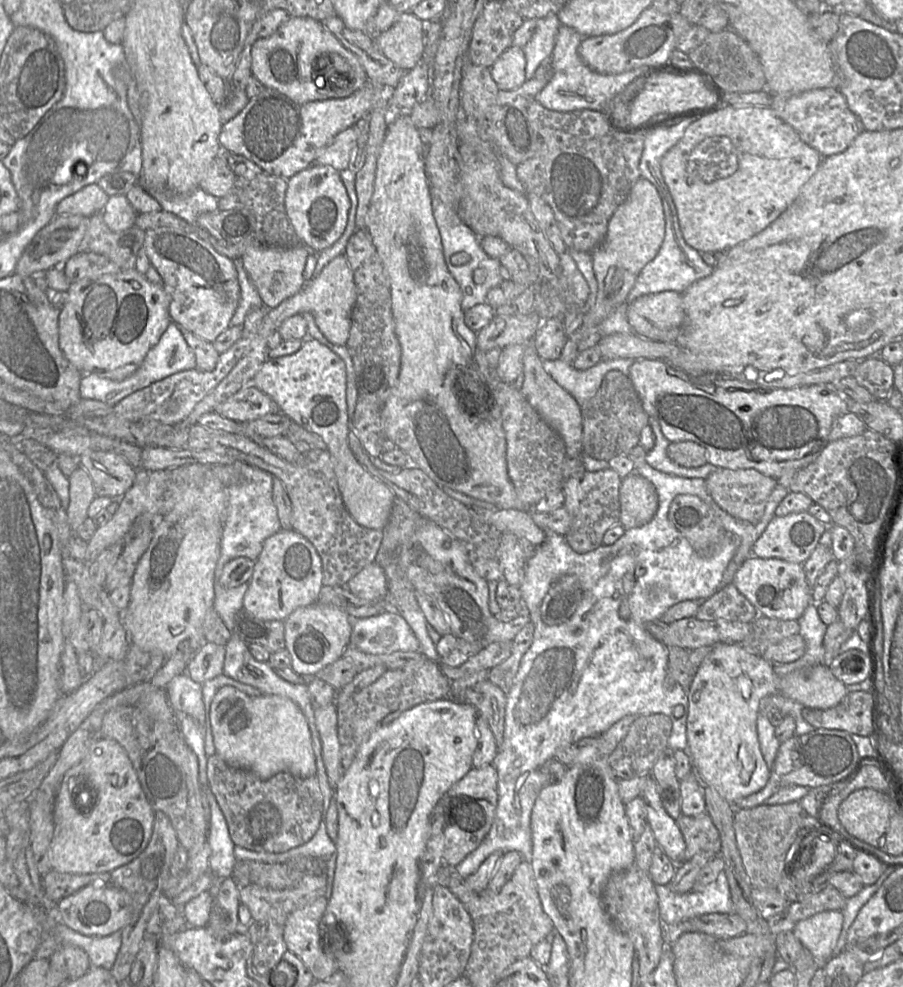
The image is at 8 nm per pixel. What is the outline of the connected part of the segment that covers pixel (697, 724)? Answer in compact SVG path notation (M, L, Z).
M740 643L715 644L699 665L688 693L687 739L692 768L697 768L707 783L734 806L739 799L760 791L771 776L771 768L763 757L757 731L762 699L781 694L800 703L804 708L827 710L837 706L847 693L847 686L825 664L815 664L780 676L774 672L772 663L762 656L750 653Z

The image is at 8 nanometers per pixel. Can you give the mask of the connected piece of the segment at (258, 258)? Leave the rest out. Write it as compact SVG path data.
M252 245L242 256L243 266L256 287L263 305L268 309L277 307L282 301L299 292L305 285L303 271L311 249L305 245L282 248Z

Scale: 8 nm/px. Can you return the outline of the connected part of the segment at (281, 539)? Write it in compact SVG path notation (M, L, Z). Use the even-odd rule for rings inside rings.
M280 529L264 541L243 606L260 620L284 621L297 608L317 602L322 587L322 560L314 545L294 529Z

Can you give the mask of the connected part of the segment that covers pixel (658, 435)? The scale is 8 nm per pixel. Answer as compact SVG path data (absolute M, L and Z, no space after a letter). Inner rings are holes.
M650 418L649 425L655 436L655 445L647 452L646 462L656 470L679 477L706 479L717 469L709 462L696 468L687 468L676 464L667 456L667 447L671 442L663 435L658 421Z

